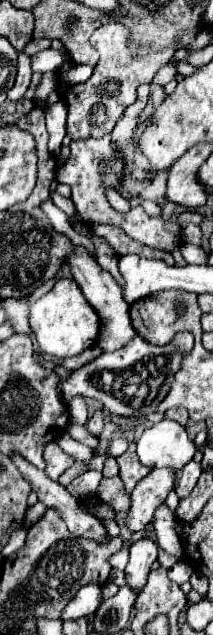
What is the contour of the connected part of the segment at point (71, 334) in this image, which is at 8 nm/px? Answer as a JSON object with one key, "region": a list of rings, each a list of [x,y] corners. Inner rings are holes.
{"region":[[[66,278],[58,280],[48,294],[44,294],[34,304],[30,304],[28,320],[30,320],[30,330],[32,330],[34,338],[38,340],[40,350],[44,354],[58,356],[58,358],[78,356],[86,348],[94,346],[98,328],[100,328],[98,314],[90,308],[86,298],[82,296],[78,284],[74,280],[66,280]]]}

